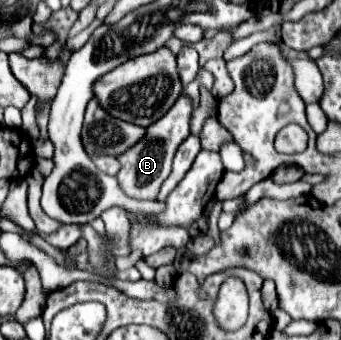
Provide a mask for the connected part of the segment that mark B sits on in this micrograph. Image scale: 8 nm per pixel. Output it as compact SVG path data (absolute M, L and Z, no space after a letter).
M182 95L176 101L176 105L172 105L172 109L160 121L152 123L146 129L146 135L136 145L132 145L128 151L124 151L122 155L116 157L122 165L116 177L118 177L122 191L128 197L132 197L132 199L154 199L154 197L158 197L158 191L160 191L164 179L172 171L172 159L176 155L176 149L190 135L190 117L192 117L192 101Z

